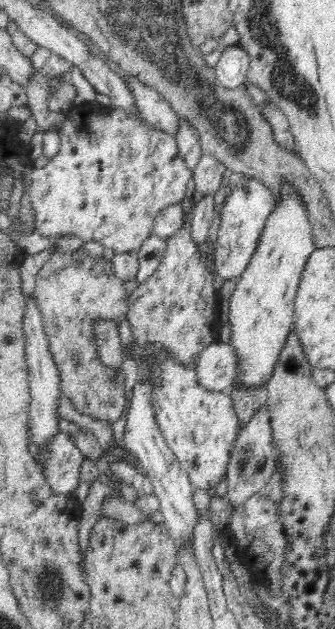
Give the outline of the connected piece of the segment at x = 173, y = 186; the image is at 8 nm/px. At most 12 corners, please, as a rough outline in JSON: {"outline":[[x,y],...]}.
{"outline":[[74,105],[35,230],[137,252],[190,196],[175,137]]}

